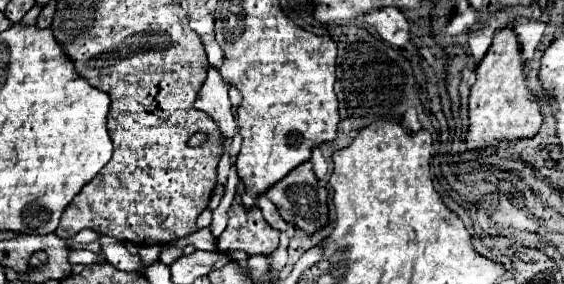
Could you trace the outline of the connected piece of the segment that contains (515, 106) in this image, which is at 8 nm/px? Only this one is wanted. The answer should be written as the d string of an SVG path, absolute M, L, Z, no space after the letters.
M502 28L494 34L494 42L486 56L482 58L480 66L476 68L476 82L470 88L470 104L468 104L468 134L466 134L466 150L482 150L482 148L496 148L500 142L516 142L524 138L532 138L540 130L542 124L542 114L540 114L540 104L528 90L528 80L524 76L524 66L520 62L520 46L516 42L516 34L510 28Z

